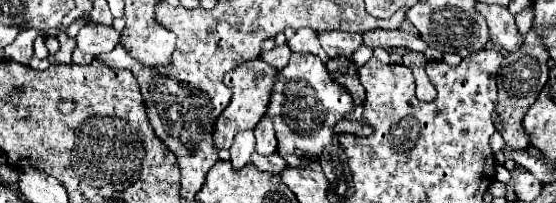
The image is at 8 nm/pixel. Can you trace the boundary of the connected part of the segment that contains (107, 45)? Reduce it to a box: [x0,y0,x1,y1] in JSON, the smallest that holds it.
[76,25,120,55]

